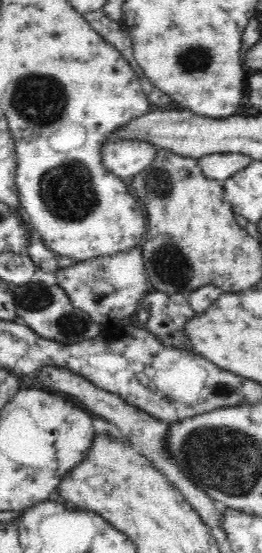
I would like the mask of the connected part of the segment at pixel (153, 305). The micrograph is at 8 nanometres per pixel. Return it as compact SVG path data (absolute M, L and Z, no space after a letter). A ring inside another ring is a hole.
M151 289L140 301L139 309L148 310L148 322L143 325L161 338L162 345L191 352L193 346L184 334L185 323L195 315L187 297L181 293L165 293Z

